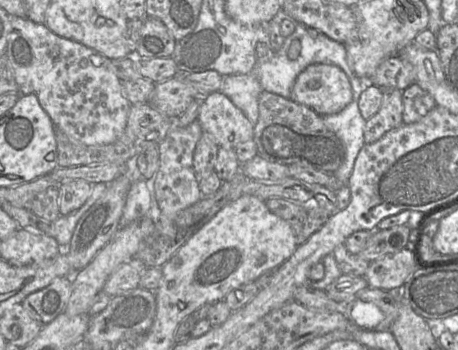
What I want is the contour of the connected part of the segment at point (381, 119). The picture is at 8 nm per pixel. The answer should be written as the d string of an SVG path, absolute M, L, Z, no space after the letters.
M382 88L383 98L378 112L366 120L364 141L370 144L379 140L386 132L399 127L403 122L402 91L397 88Z

